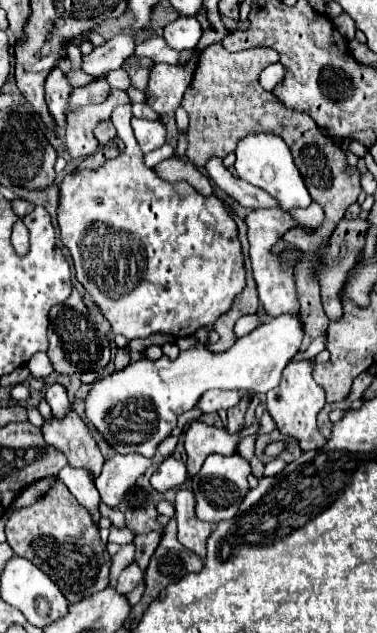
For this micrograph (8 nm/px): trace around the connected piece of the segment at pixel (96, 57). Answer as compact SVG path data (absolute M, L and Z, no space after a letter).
M117 34L91 54L83 56L83 70L91 76L103 76L117 70L135 52L135 40L127 34Z

